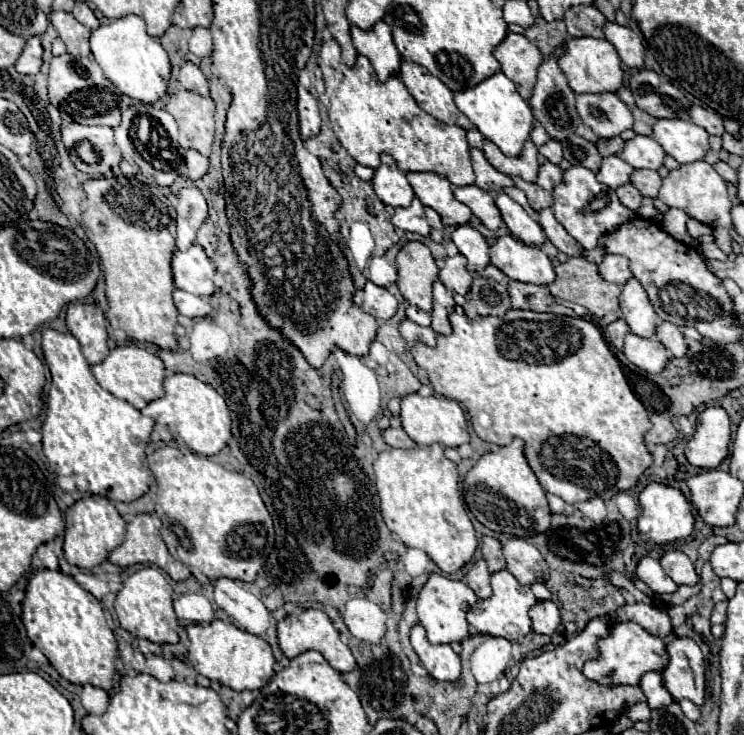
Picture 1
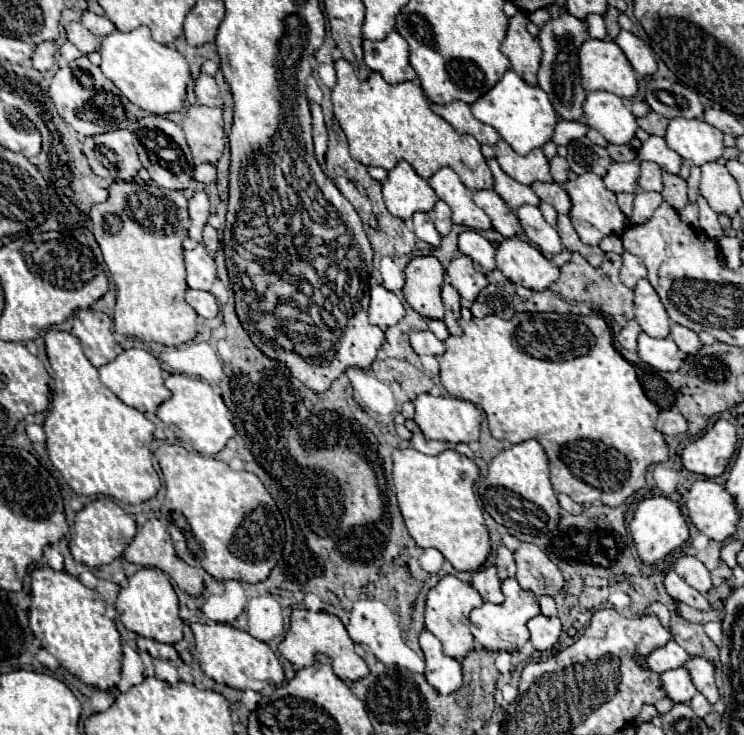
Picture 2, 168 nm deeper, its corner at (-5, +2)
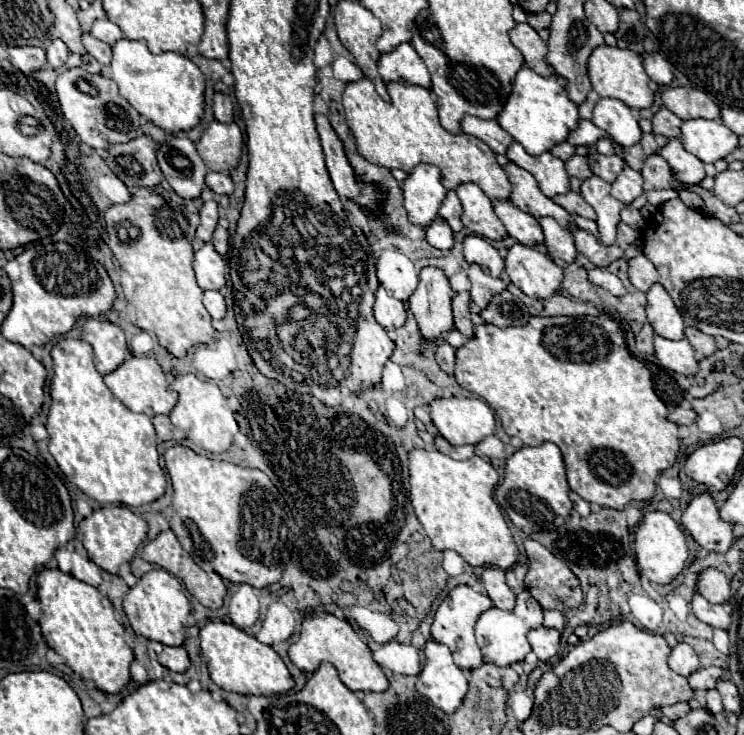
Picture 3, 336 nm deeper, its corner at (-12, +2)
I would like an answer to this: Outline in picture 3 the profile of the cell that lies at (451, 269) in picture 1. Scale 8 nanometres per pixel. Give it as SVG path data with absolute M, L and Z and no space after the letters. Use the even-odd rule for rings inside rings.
M470 265L468 267L468 277L470 277L470 283L472 283L472 289L470 289L470 297L472 301L480 307L480 309L486 309L490 299L496 295L496 293L502 293L508 283L504 279L494 279L490 277L488 273L484 273L478 265Z

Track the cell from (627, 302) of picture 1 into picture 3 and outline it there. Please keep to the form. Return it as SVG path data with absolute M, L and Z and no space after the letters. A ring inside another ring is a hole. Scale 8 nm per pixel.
M656 283L650 287L646 297L648 323L654 327L656 335L664 339L684 339L684 319L670 299L668 291L660 283Z

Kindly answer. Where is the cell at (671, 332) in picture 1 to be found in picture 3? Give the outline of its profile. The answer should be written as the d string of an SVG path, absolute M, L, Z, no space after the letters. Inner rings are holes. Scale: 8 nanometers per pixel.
M686 327L686 339L688 339L690 345L692 345L698 353L702 353L704 357L716 353L716 349L718 349L714 337L710 337L710 335L694 329L694 327Z

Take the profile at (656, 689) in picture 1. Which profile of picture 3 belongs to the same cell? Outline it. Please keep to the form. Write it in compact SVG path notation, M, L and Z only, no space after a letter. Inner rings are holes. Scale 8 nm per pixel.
M704 667L694 671L688 681L692 685L692 689L712 689L716 687L716 681L720 681L726 675L724 669L716 669L716 667Z

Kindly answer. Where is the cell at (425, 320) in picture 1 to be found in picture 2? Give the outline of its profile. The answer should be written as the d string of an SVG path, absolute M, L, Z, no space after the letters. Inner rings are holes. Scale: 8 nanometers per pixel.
M427 319L427 325L441 341L445 341L449 337L449 331L447 331L447 327L445 327L445 323L441 319Z

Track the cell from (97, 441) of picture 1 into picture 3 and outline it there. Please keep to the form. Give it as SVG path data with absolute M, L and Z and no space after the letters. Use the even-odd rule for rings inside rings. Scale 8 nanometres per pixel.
M60 339L52 349L54 377L50 381L50 413L46 421L48 429L48 451L56 459L58 467L80 491L102 505L130 505L140 507L156 501L166 491L166 475L158 465L158 437L148 415L130 411L122 401L118 401L106 387L102 375L94 367L92 345L82 339Z

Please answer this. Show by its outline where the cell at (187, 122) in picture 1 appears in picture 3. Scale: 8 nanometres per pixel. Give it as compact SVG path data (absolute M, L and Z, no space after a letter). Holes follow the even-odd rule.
M214 121L196 143L198 155L210 171L228 173L238 167L242 155L242 133L236 123Z

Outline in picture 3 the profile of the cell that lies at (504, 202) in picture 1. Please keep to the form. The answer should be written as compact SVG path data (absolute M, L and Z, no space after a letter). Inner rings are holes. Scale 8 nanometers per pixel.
M542 217L538 219L544 231L544 245L550 253L550 257L560 257L566 263L572 263L578 255L576 247L574 247L574 237L570 231L566 231L556 219L552 217Z

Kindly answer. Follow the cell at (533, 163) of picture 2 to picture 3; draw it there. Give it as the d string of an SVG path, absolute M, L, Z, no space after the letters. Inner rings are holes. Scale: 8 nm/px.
M512 143L506 155L510 157L512 163L516 163L518 167L522 167L534 175L534 179L538 181L538 185L546 197L556 197L560 193L570 191L564 161L554 157L552 153L542 153L538 157L532 157L524 151L524 147L520 143Z

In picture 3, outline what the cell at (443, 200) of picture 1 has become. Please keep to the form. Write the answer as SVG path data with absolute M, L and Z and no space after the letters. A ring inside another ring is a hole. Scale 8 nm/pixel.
M476 183L460 185L456 189L456 195L460 197L462 207L464 207L464 213L462 213L464 227L468 227L472 233L476 233L484 239L492 239L492 241L500 241L500 239L508 237L506 227L502 225L502 221L496 217L494 209L492 209L492 201Z

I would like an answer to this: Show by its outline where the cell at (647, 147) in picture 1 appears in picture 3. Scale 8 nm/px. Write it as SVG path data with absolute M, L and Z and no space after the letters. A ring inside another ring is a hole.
M670 139L668 145L660 149L660 155L670 163L670 167L676 171L676 179L682 183L698 185L706 177L704 163L688 153L678 139Z

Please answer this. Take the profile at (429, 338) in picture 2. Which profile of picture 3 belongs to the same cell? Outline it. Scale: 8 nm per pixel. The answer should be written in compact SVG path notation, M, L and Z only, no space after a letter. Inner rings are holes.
M442 343L436 349L436 361L438 361L440 369L446 371L448 375L454 373L454 355L456 355L456 349L452 345L448 345L448 343Z

